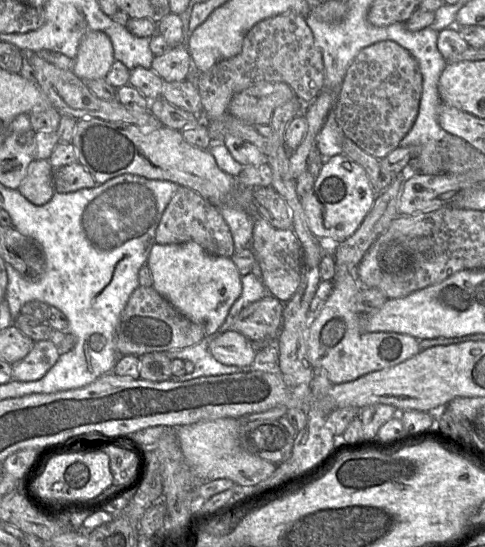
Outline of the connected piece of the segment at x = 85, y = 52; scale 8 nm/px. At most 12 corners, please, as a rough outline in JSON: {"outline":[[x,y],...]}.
{"outline":[[107,34],[83,36],[73,72],[83,81],[104,79],[114,50]]}

